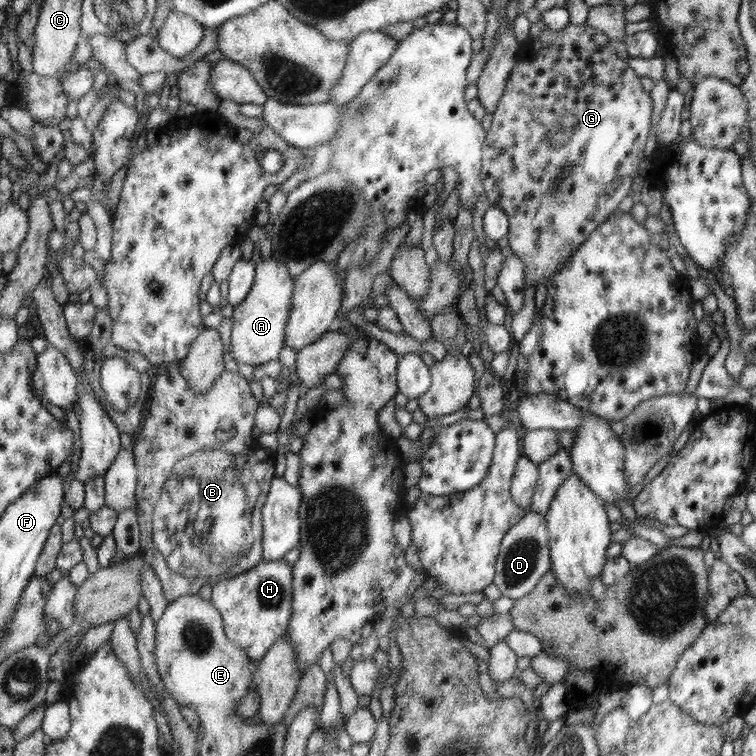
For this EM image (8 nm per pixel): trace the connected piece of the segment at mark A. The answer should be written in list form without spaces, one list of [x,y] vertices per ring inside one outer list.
[[[266,258],[255,267],[252,289],[244,301],[234,307],[231,318],[230,352],[237,364],[256,366],[278,358],[285,343],[285,326],[293,310],[293,289],[294,279],[281,261]]]

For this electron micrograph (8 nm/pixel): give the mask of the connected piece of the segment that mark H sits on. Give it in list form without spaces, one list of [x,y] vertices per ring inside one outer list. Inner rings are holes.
[[[283,558],[260,561],[254,568],[232,578],[217,579],[212,584],[211,603],[224,617],[226,636],[251,660],[264,658],[288,630],[293,614],[293,567]]]

